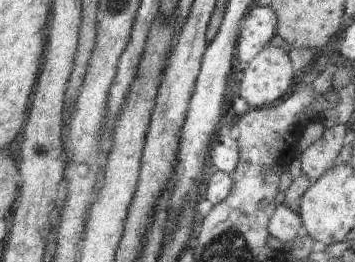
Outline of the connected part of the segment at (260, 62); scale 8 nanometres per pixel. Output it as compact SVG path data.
M267 45L243 69L239 95L253 108L275 104L293 91L296 75L285 49Z

